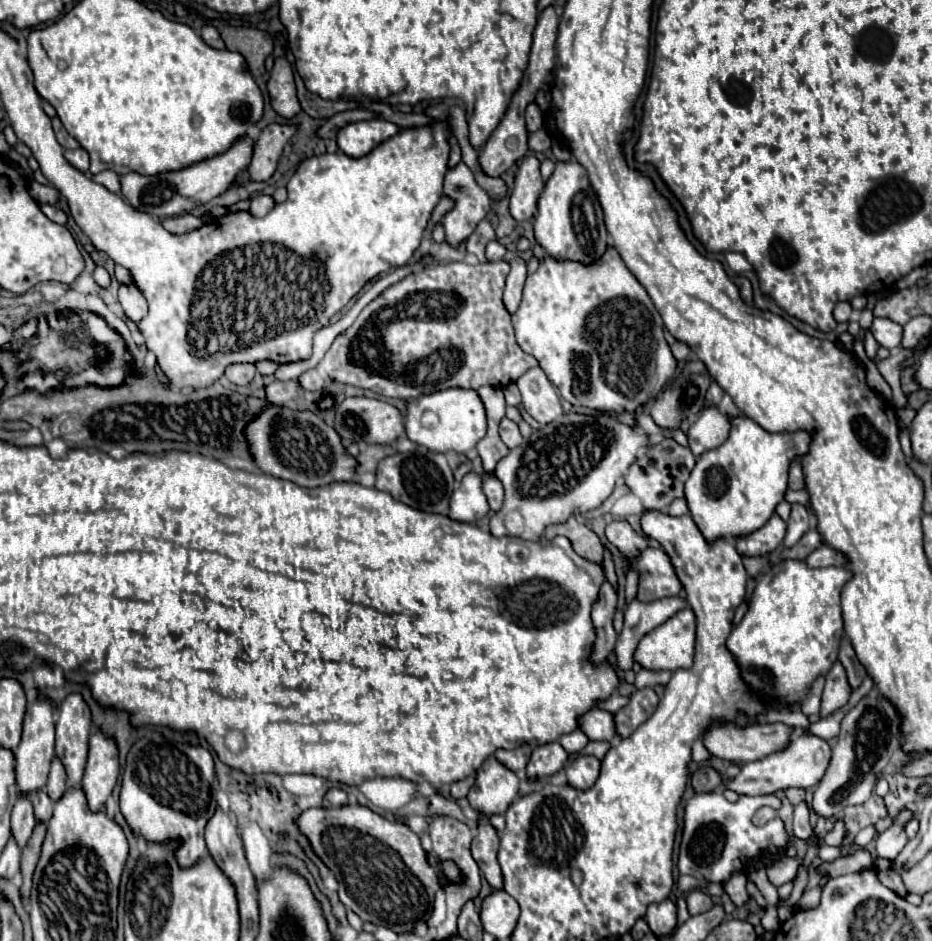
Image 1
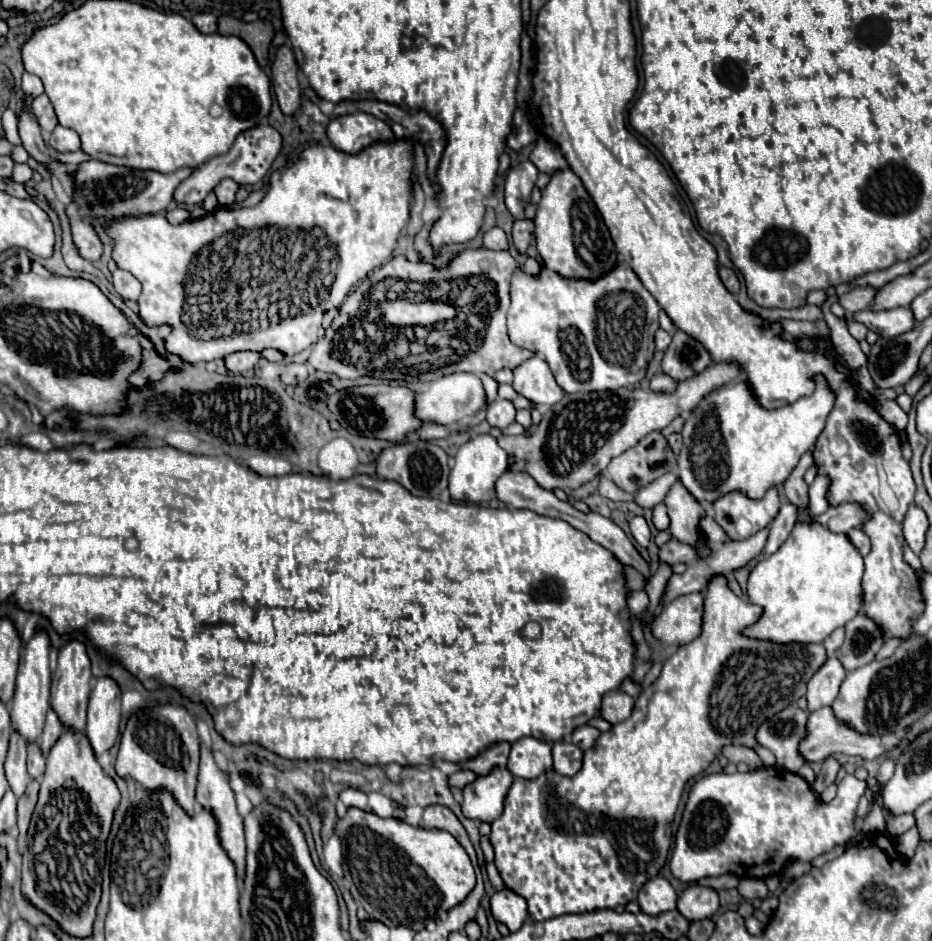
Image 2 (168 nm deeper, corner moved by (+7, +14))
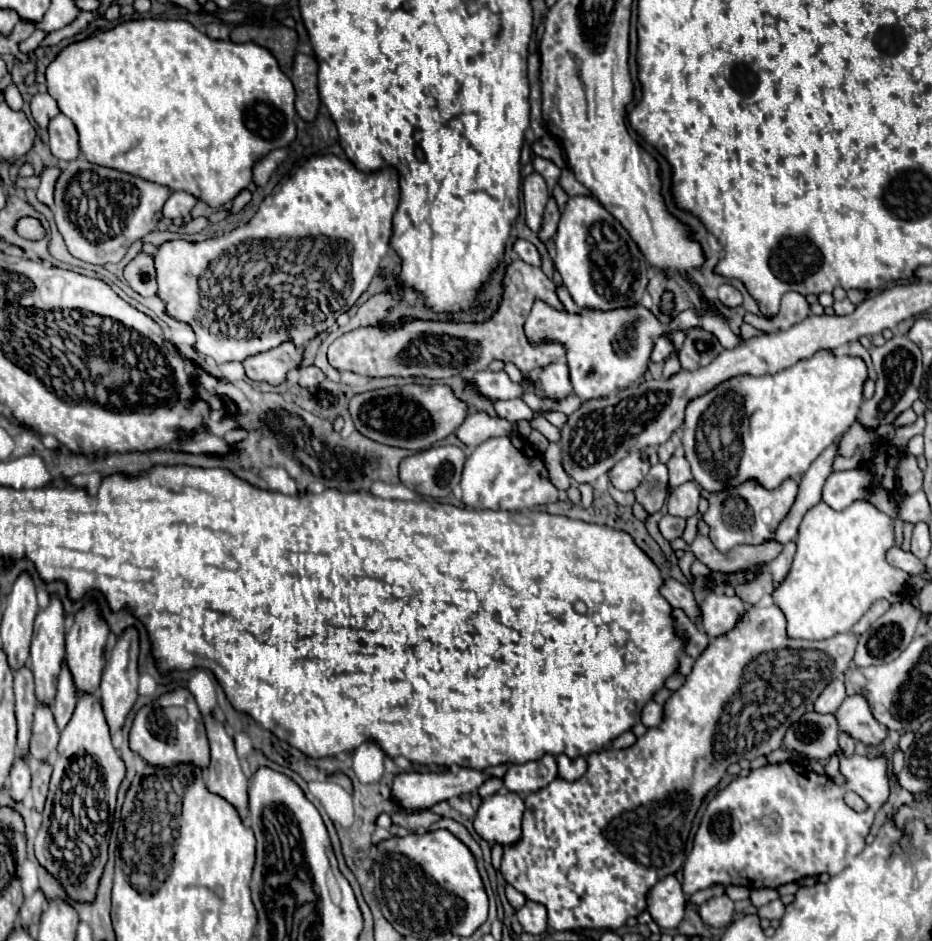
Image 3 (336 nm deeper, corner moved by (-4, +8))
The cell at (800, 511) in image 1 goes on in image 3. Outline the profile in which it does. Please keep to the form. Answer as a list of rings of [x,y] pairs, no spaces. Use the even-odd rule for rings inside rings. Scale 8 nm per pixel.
[[[788,542],[788,544],[784,546],[782,554],[770,564],[770,574],[772,574],[772,580],[774,580],[774,588],[780,586],[780,582],[784,582],[790,566],[792,566],[794,552],[796,552],[796,544],[794,544],[794,542]]]

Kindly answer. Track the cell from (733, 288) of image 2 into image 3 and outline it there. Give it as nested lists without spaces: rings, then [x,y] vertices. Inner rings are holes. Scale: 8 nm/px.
[[[722,284],[722,286],[718,288],[718,300],[720,300],[720,304],[724,304],[726,308],[734,308],[734,306],[740,306],[740,304],[742,304],[740,292],[738,292],[734,286],[730,286],[730,284]]]

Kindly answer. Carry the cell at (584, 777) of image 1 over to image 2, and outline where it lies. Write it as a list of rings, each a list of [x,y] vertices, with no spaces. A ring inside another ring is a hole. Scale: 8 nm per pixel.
[[[555,742],[553,744],[553,768],[561,776],[575,776],[581,770],[583,752],[573,742]]]

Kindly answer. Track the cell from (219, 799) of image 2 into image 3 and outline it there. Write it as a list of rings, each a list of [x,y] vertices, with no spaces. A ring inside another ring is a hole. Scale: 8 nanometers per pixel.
[[[204,716],[208,742],[210,742],[210,764],[206,768],[206,786],[210,792],[222,796],[242,818],[248,814],[248,778],[240,768],[240,760],[234,750],[234,740],[226,726],[214,718]]]

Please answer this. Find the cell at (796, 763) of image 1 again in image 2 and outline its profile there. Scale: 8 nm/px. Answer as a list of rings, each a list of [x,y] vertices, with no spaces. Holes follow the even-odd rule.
[[[829,706],[821,708],[821,710],[815,710],[809,714],[809,732],[805,734],[805,740],[801,740],[801,756],[807,760],[807,762],[821,762],[833,754],[855,754],[855,756],[861,756],[865,760],[877,760],[879,756],[885,756],[887,752],[891,752],[893,748],[897,748],[901,744],[901,736],[895,736],[895,734],[885,734],[885,736],[863,736],[851,728],[847,728],[845,724],[841,724],[835,716],[833,716],[833,710]]]

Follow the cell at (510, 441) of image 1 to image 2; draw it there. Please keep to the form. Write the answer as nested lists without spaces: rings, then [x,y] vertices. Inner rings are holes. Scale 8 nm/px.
[[[495,400],[493,404],[487,406],[487,422],[491,428],[507,428],[509,424],[515,422],[515,408],[509,400]]]

